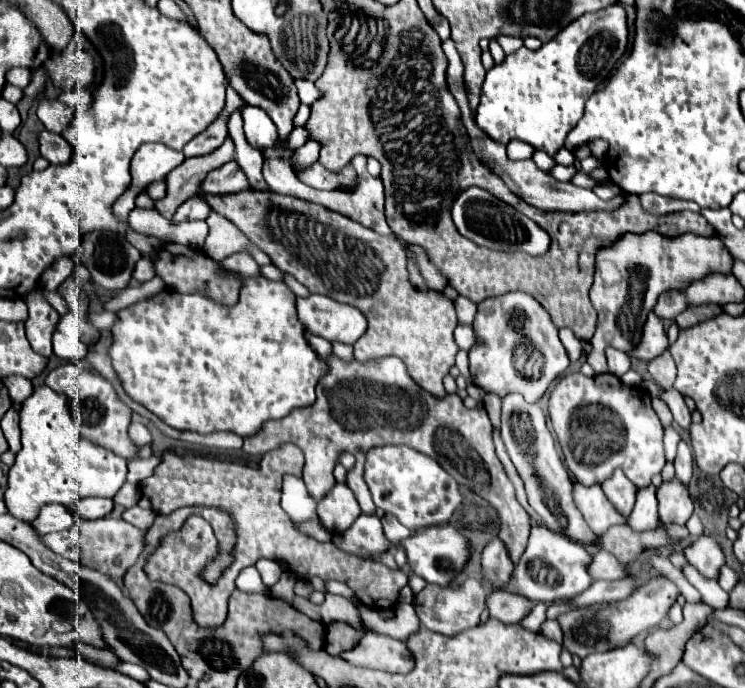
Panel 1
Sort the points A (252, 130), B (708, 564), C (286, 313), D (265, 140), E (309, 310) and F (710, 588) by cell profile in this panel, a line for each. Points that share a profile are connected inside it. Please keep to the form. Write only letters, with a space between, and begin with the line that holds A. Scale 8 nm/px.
A D
B
C
E
F

